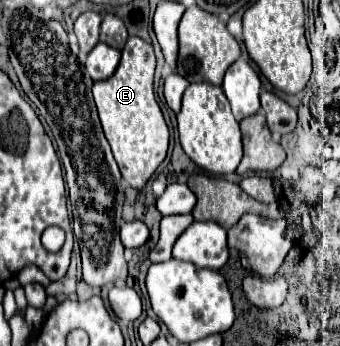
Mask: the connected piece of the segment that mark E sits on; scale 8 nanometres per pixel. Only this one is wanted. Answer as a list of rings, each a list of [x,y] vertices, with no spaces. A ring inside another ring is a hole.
[[[128,37],[122,49],[120,65],[114,71],[114,75],[110,79],[96,81],[92,85],[100,123],[112,147],[114,159],[120,167],[122,179],[138,191],[154,175],[154,171],[164,161],[168,151],[168,135],[170,135],[168,125],[154,99],[154,89],[152,89],[154,67],[156,67],[156,57],[152,45],[142,41],[140,37]]]

